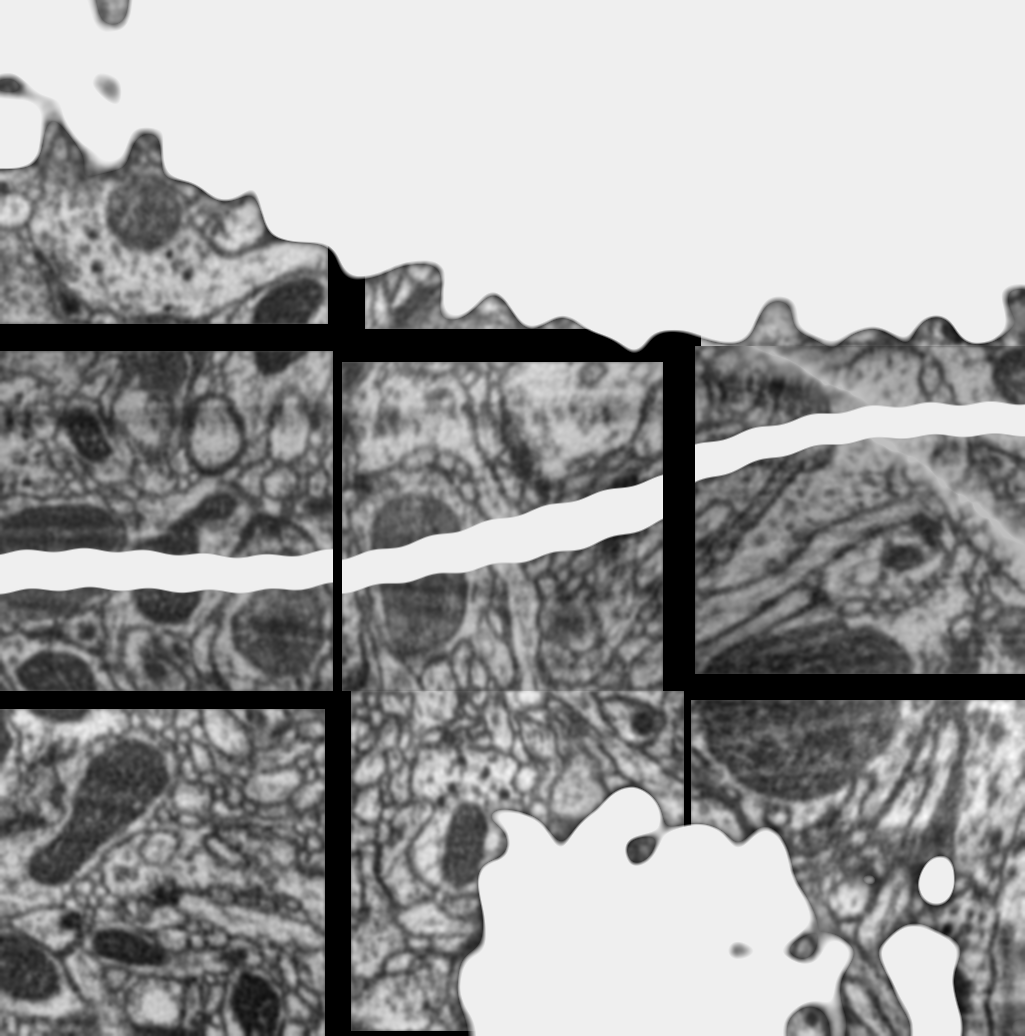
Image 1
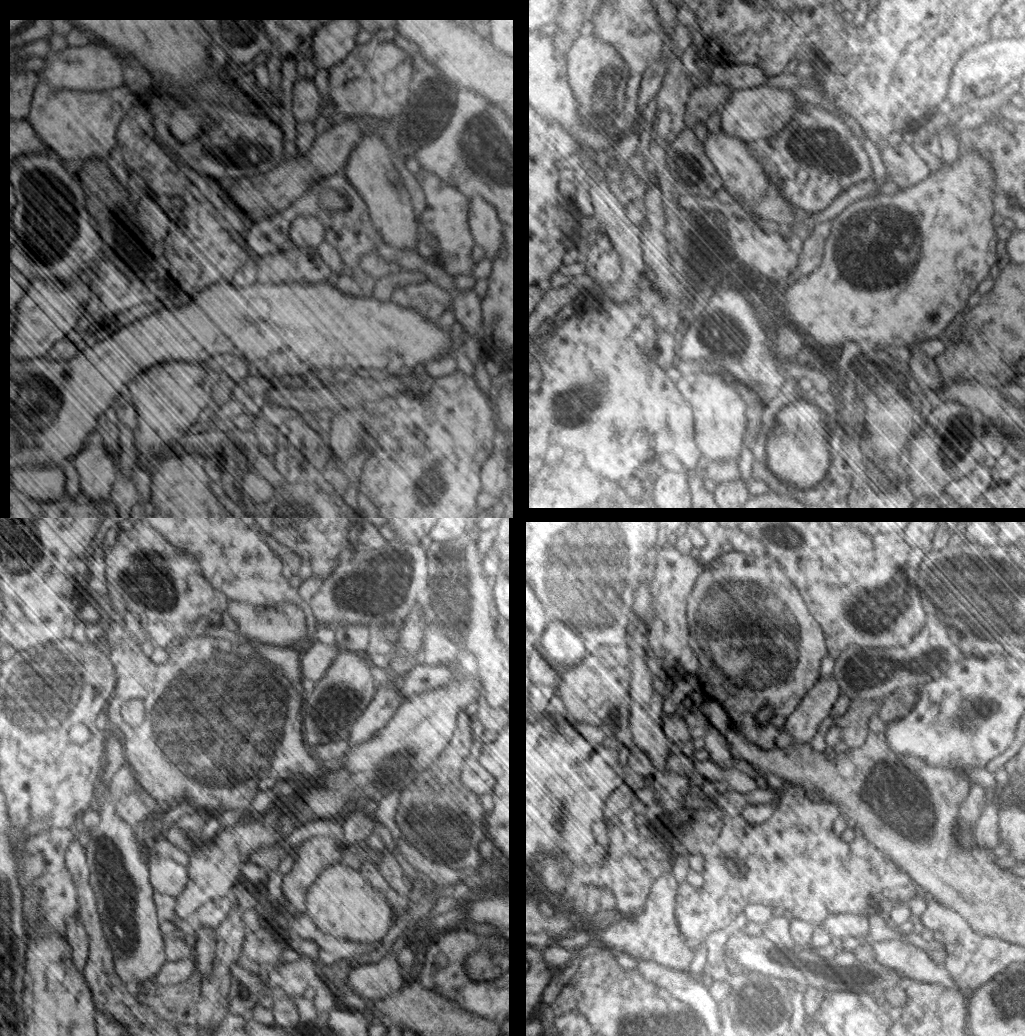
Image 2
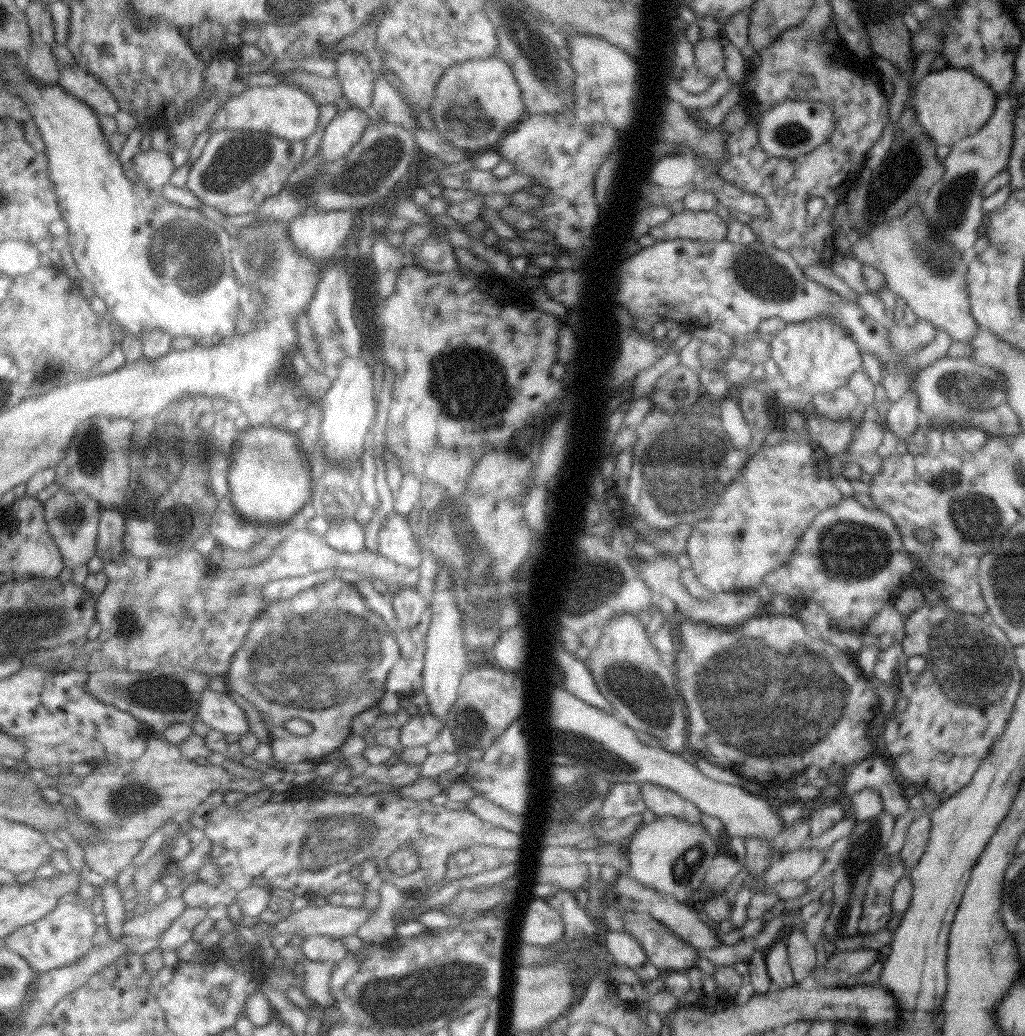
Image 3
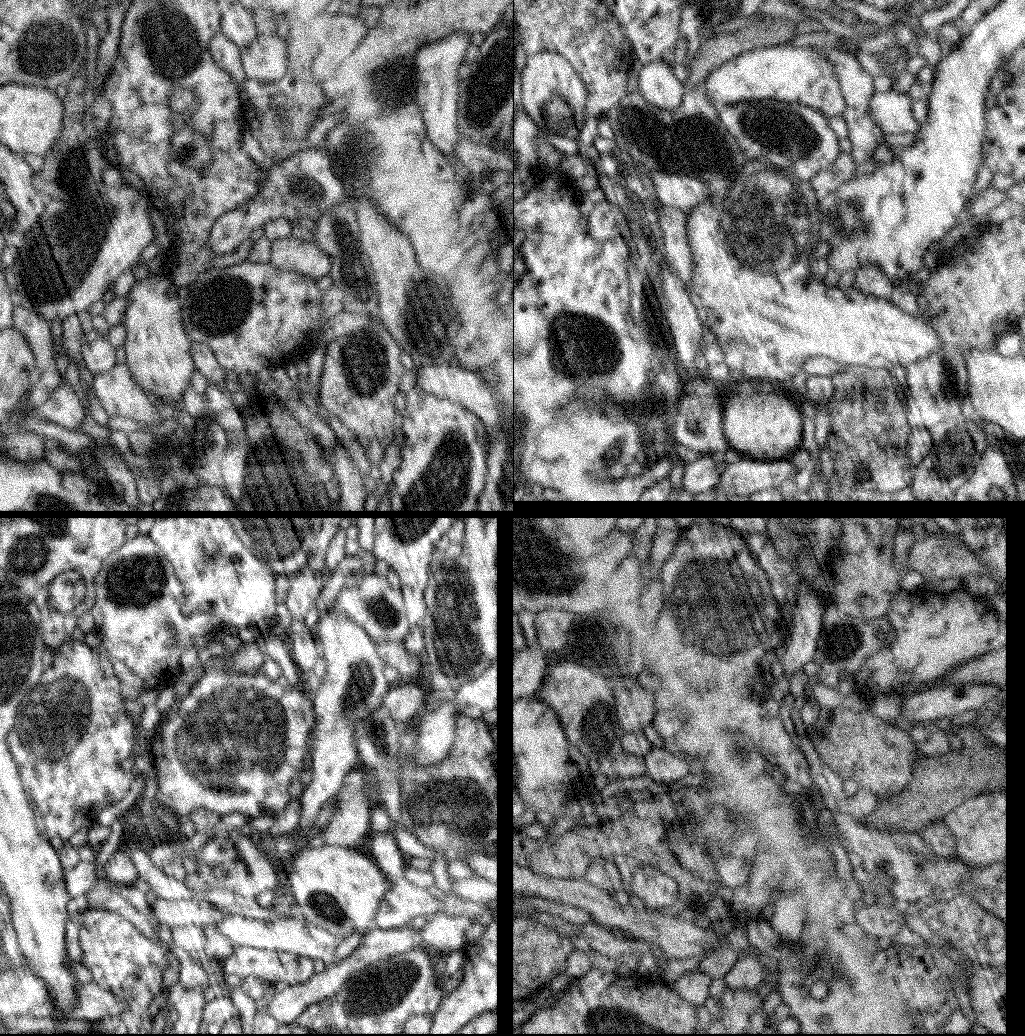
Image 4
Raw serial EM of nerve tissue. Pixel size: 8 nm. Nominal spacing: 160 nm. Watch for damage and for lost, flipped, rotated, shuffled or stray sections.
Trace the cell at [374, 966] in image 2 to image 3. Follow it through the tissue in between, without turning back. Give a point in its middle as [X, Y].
[626, 951]

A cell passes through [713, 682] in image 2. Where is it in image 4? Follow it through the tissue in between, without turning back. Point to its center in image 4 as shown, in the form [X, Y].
[720, 617]

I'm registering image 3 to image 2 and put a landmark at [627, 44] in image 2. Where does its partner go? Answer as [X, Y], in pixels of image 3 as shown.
[435, 45]

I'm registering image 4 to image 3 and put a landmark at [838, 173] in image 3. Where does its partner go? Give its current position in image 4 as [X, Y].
[148, 190]

